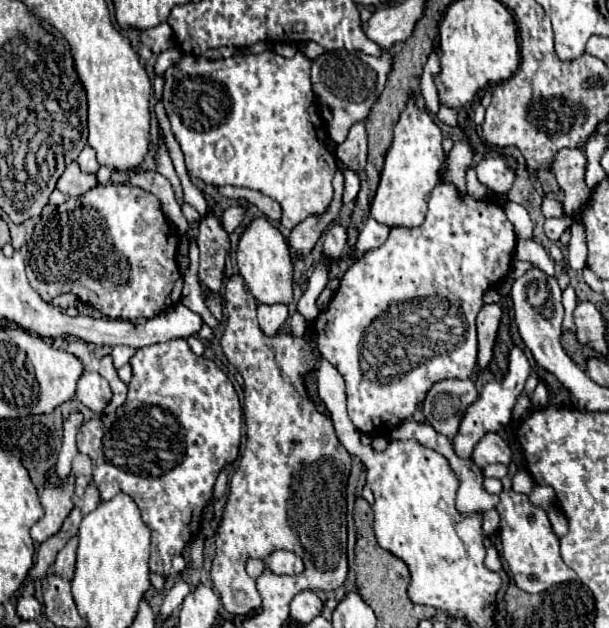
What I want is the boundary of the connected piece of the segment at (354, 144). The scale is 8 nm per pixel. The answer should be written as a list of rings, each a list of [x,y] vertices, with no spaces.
[[[356,122],[350,128],[348,138],[338,146],[336,162],[344,170],[354,170],[356,174],[362,174],[366,166],[366,150],[368,150],[366,128],[362,122]]]

